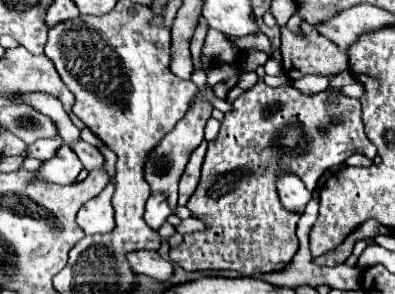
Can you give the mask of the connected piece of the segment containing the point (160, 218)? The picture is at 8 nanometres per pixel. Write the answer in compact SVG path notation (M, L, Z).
M152 193L150 199L148 199L148 203L146 203L144 221L146 221L154 231L158 231L158 229L166 223L166 219L168 219L170 213L172 213L172 211L170 211L170 207L168 207L164 195Z

